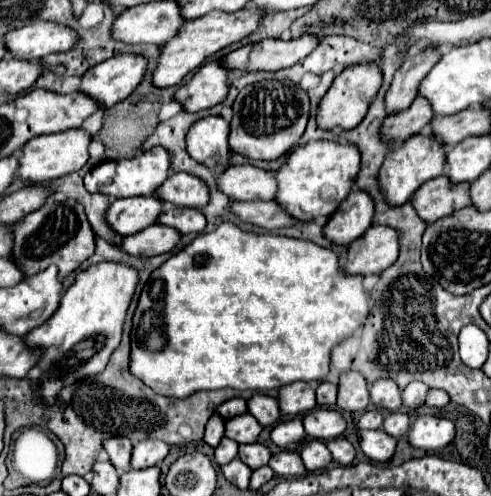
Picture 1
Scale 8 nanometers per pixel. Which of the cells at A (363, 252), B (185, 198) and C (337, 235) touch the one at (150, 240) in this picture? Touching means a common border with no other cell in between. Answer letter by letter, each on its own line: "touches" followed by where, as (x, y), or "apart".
A: apart
B: apart
C: apart

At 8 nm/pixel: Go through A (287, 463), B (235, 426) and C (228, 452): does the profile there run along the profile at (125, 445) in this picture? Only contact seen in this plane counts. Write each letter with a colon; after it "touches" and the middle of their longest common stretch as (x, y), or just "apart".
A: apart
B: apart
C: apart

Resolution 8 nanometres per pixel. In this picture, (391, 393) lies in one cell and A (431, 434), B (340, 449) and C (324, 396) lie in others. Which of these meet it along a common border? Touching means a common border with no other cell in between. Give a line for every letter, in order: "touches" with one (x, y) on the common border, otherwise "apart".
A: apart
B: apart
C: apart

